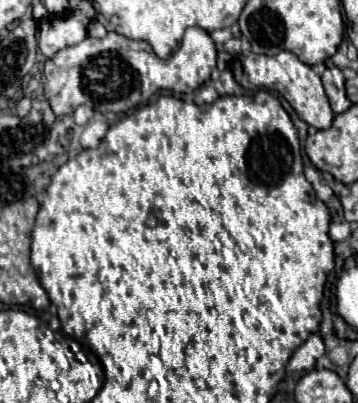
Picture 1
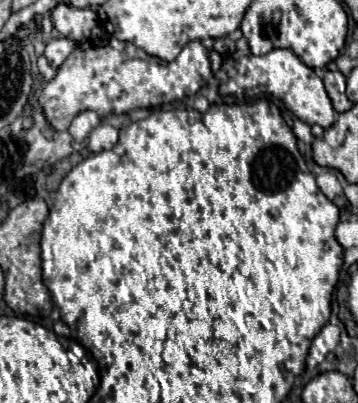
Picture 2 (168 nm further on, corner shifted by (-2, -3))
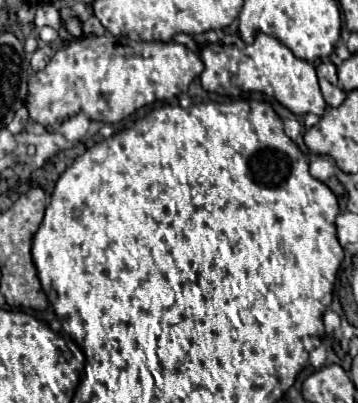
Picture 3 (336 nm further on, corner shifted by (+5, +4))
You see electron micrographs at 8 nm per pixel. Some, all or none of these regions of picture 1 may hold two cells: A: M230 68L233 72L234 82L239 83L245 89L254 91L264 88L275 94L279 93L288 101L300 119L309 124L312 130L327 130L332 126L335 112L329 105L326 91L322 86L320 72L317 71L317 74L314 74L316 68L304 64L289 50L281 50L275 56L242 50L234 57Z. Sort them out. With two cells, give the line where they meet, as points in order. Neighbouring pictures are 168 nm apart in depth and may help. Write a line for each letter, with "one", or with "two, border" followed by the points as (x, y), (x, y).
A: one

